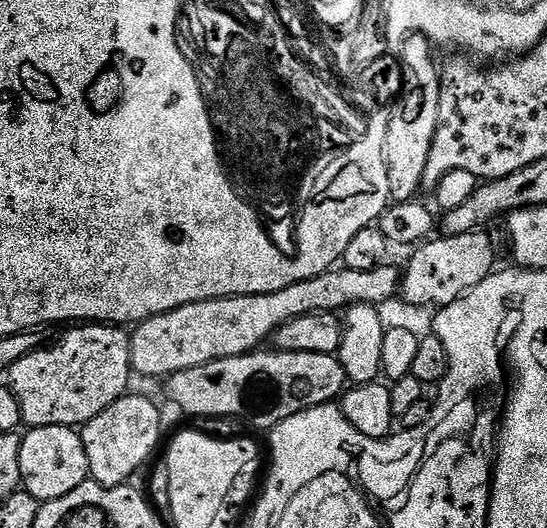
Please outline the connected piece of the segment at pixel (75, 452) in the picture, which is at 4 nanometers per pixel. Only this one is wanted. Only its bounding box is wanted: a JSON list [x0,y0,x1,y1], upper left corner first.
[21,426,89,504]

